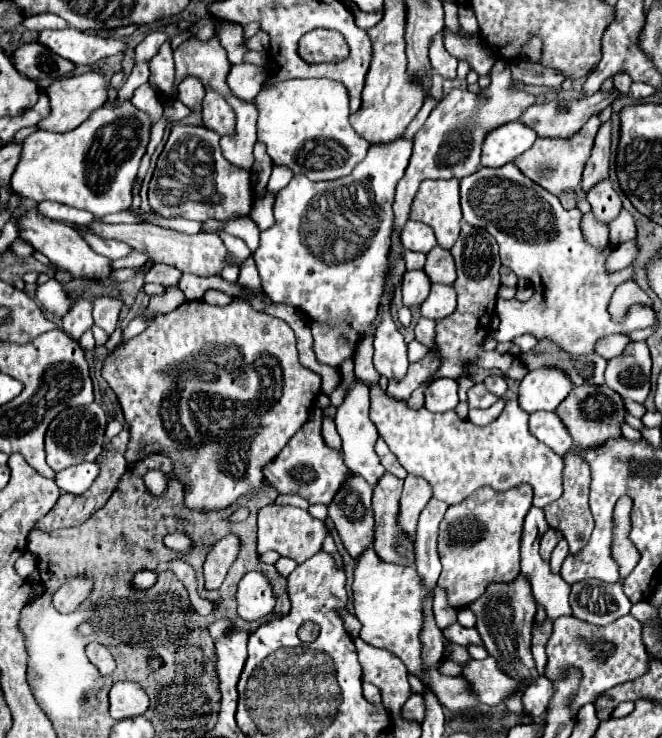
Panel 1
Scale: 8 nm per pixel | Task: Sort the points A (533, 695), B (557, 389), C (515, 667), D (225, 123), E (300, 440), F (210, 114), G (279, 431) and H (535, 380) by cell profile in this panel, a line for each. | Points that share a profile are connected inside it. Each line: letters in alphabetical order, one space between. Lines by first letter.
A
B H
C
D F
E
G

